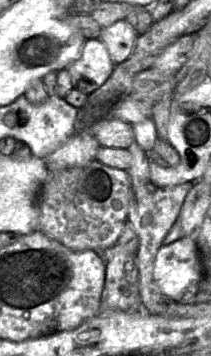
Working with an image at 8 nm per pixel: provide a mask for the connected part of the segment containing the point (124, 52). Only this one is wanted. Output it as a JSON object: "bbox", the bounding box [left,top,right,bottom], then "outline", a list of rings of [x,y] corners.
{"bbox":[99,19,138,65],"outline":[[[125,19],[103,28],[99,40],[103,42],[110,59],[116,65],[132,55],[138,37],[137,32]]]}

